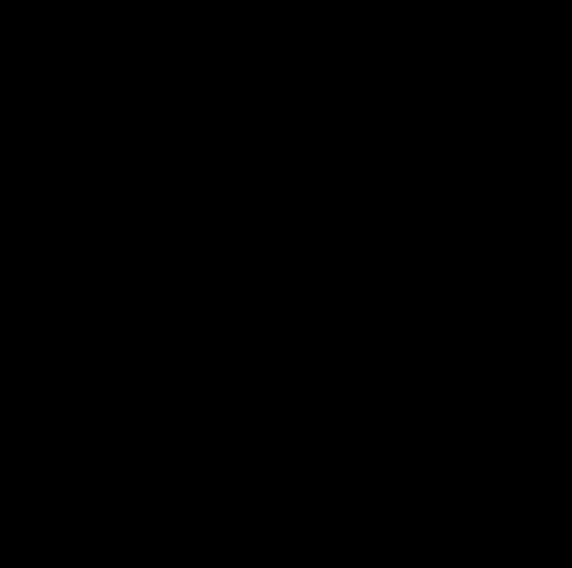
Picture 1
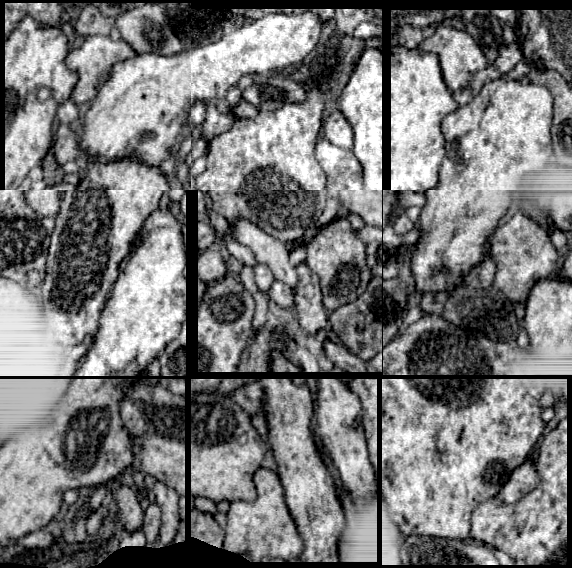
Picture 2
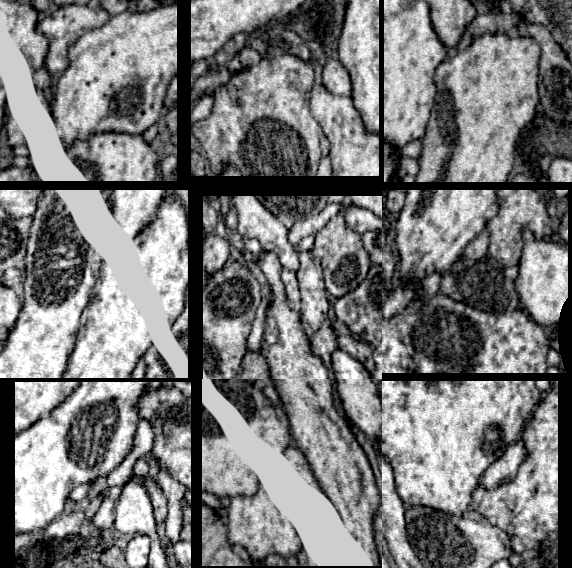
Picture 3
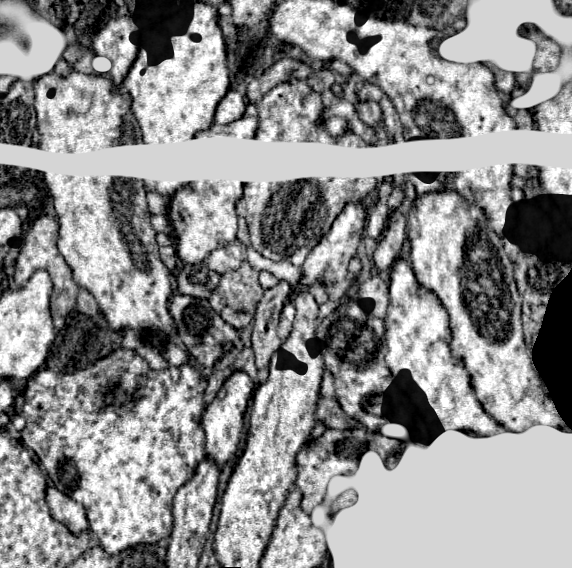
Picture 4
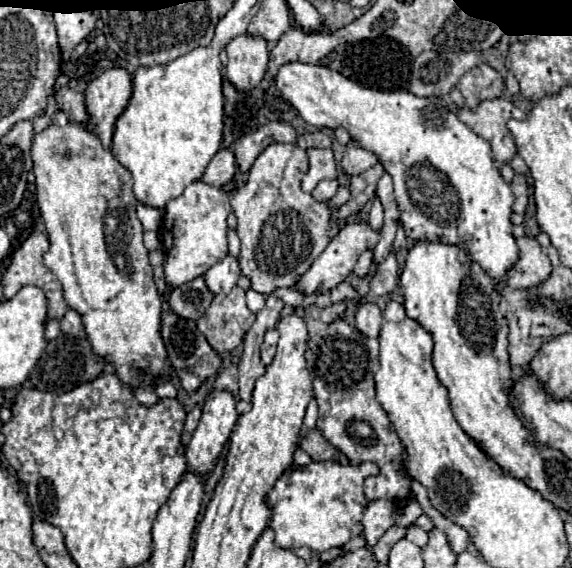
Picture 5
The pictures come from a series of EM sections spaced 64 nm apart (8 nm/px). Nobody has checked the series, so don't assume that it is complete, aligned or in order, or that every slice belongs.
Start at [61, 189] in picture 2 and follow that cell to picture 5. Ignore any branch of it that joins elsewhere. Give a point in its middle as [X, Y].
[534, 268]

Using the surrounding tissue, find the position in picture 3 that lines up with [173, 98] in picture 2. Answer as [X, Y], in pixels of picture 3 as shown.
[155, 60]

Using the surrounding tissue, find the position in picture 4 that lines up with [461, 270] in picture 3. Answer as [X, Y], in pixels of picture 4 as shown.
[103, 322]

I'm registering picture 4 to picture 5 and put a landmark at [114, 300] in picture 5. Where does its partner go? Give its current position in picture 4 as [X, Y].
[125, 280]

